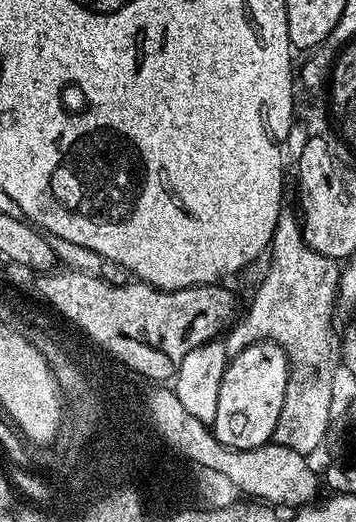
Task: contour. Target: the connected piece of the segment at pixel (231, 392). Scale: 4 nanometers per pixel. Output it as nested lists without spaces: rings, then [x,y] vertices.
[[[271,340],[249,345],[230,357],[221,378],[221,394],[217,394],[217,414],[213,425],[217,442],[237,450],[253,450],[268,443],[285,402],[288,371],[286,350]]]

